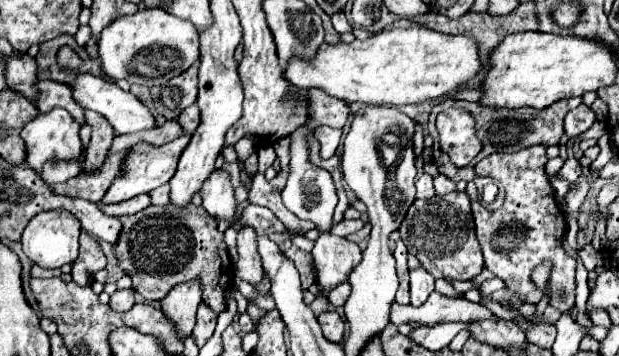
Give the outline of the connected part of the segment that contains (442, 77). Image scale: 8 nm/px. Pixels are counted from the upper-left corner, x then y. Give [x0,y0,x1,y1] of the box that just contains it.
[282,28,480,106]

